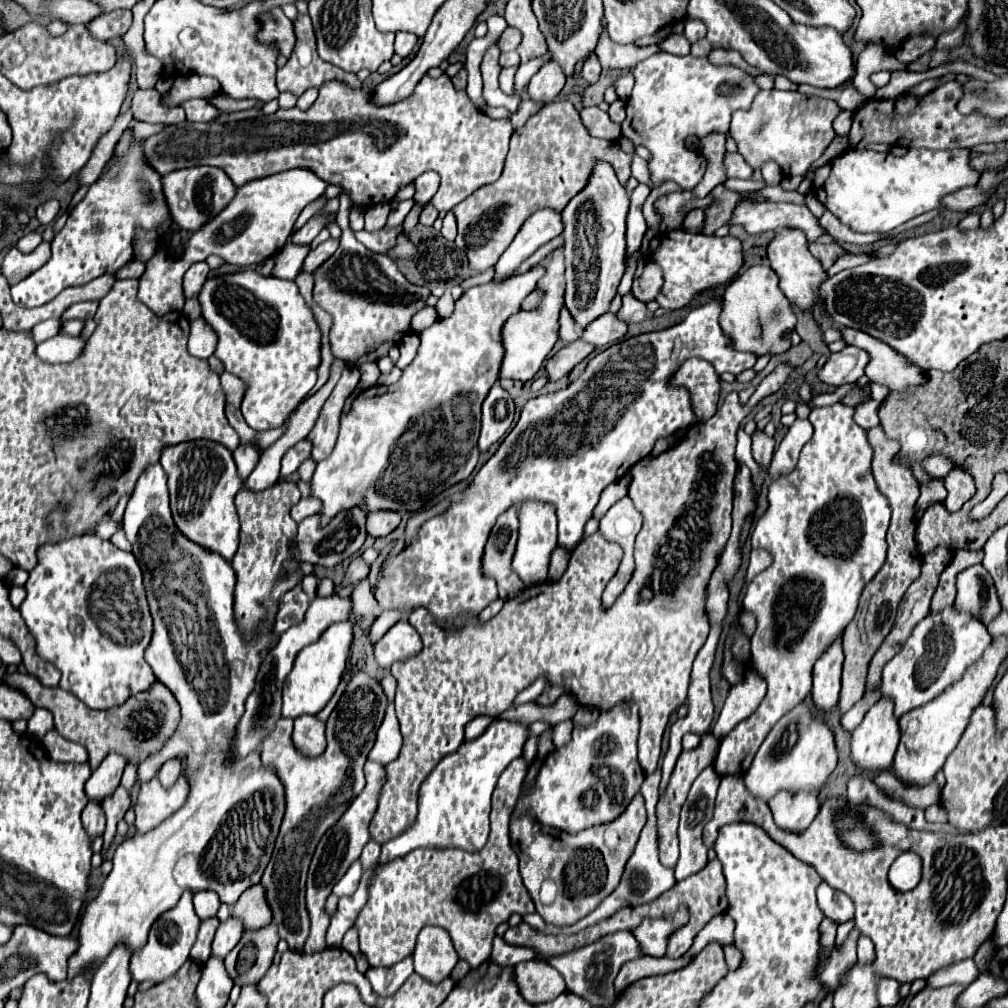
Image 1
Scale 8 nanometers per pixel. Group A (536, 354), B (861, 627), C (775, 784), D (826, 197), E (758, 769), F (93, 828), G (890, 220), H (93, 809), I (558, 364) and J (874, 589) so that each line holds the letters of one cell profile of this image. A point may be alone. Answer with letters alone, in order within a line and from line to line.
A
B J
C E
D G
F H
I

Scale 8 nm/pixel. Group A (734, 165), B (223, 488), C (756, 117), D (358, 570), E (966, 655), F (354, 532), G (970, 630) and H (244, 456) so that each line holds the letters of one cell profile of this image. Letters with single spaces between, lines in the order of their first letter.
A
B
C
D
E G
F
H

